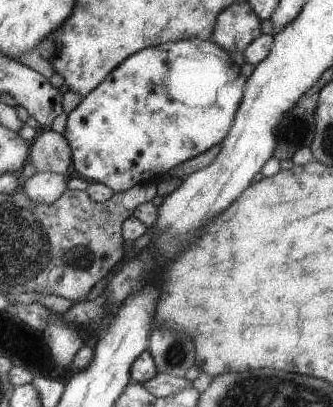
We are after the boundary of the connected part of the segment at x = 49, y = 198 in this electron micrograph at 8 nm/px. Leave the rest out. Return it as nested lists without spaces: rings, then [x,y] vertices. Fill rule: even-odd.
[[[35,172],[20,185],[23,194],[37,204],[49,204],[65,190],[64,176],[52,172]]]

